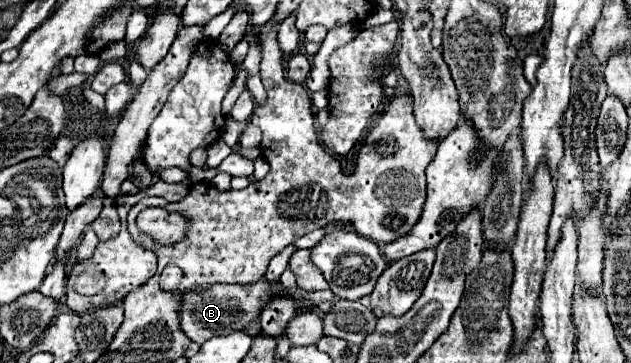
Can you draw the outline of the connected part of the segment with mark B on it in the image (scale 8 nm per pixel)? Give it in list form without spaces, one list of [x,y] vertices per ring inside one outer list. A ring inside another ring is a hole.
[[[266,277],[258,279],[258,283],[252,283],[252,285],[198,287],[184,295],[184,303],[182,303],[182,311],[180,311],[180,327],[194,343],[202,345],[204,341],[216,337],[216,335],[230,335],[234,331],[244,331],[254,319],[260,317],[262,309],[270,303],[270,299],[284,297],[284,295],[288,299],[292,299],[296,305],[300,301],[312,301],[314,305],[320,305],[322,301],[330,301],[334,297],[334,293],[330,289],[328,291],[304,291],[304,289],[296,287],[296,291],[290,293],[282,285],[282,281],[268,281]]]

